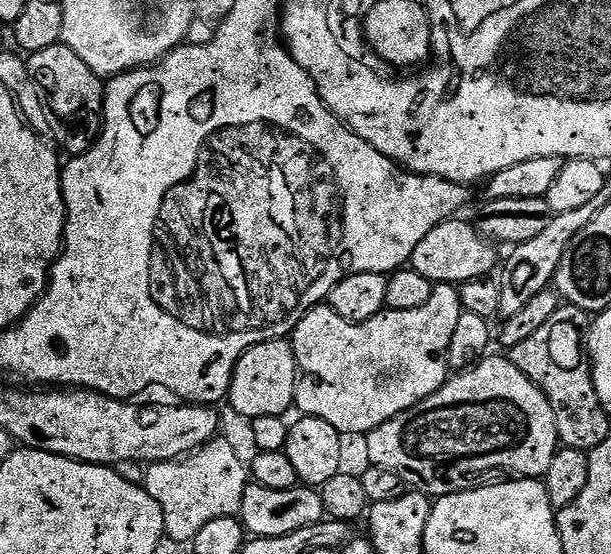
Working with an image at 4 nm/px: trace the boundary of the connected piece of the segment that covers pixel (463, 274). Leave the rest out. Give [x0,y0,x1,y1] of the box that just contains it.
[411,219,497,283]

